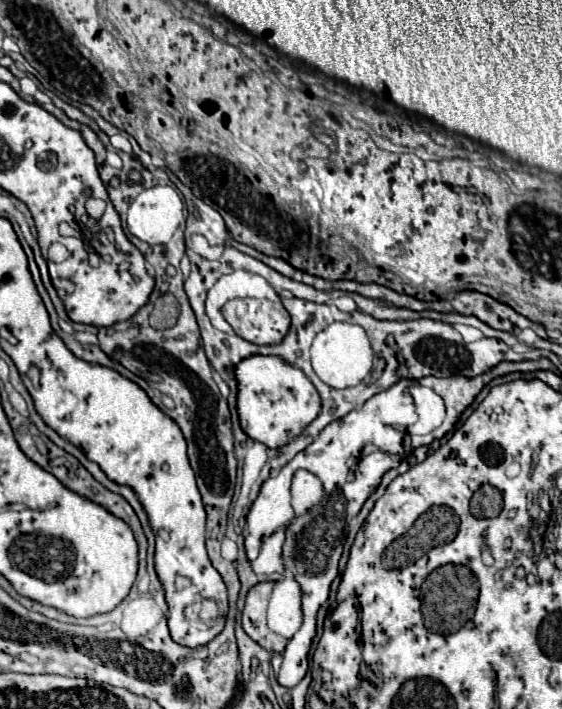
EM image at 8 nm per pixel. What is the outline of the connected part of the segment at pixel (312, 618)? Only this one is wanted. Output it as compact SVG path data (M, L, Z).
M325 596L325 598L311 598L311 606L303 606L303 626L289 640L289 644L285 648L285 654L283 654L283 666L281 666L281 672L277 676L281 686L293 688L307 674L309 648L311 648L311 640L315 636L315 626L317 626L317 610L321 608L321 604L327 598L329 596Z

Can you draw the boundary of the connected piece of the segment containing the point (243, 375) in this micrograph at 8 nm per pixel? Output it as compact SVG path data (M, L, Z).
M251 356L237 364L235 376L239 384L237 412L241 428L247 436L269 448L279 448L297 438L321 410L321 400L311 380L277 356Z

